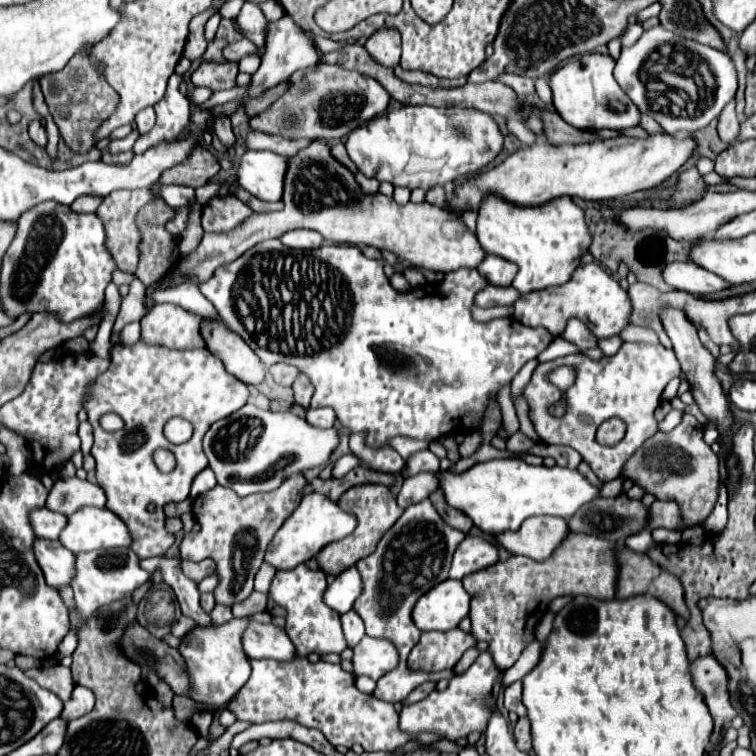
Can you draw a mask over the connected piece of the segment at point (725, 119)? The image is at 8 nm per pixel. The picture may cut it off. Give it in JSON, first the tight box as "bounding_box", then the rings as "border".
{"bounding_box":[717,102,741,144],"border":[[[729,102],[719,116],[719,126],[717,126],[719,138],[725,144],[731,144],[739,138],[739,128],[741,128],[741,124],[739,124],[739,118],[735,114],[735,102]]]}

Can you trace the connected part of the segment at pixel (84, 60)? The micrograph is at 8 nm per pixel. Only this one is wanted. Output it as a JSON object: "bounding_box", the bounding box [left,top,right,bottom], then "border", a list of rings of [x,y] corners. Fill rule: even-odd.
{"bounding_box":[41,52,119,152],"border":[[[87,52],[73,56],[73,60],[69,60],[69,64],[63,70],[43,76],[41,90],[49,112],[55,124],[59,126],[61,136],[65,138],[67,146],[71,146],[75,152],[87,152],[95,146],[91,134],[99,128],[103,120],[107,120],[117,110],[119,104],[117,92],[113,92],[113,88],[99,76],[95,64],[87,58]]]}

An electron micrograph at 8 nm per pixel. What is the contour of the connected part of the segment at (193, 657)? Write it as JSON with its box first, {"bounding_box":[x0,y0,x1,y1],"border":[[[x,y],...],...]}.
{"bounding_box":[179,612,271,710],"border":[[[267,612],[253,614],[247,620],[233,618],[228,623],[216,627],[197,626],[185,636],[185,642],[179,646],[179,652],[185,658],[189,678],[193,680],[191,698],[205,702],[217,710],[221,704],[229,702],[243,688],[251,674],[251,664],[241,644],[241,636],[249,622],[271,622],[271,614]]]}

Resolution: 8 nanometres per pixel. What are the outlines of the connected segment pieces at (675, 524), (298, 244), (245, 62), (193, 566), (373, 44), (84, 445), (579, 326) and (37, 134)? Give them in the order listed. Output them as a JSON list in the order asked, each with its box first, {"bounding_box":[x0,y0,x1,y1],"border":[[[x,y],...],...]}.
[{"bounding_box":[647,502,685,530],"border":[[[653,502],[651,504],[651,522],[647,526],[653,528],[667,528],[667,530],[683,530],[685,520],[681,516],[681,508],[677,502]]]},{"bounding_box":[279,228,323,250],"border":[[[307,228],[289,230],[279,240],[289,248],[301,248],[301,250],[319,248],[323,244],[323,236],[319,236],[315,230],[307,230]]]},{"bounding_box":[239,54,261,74],"border":[[[249,54],[249,56],[243,56],[243,60],[239,62],[239,70],[255,74],[257,68],[259,68],[259,64],[261,64],[261,56],[259,54]]]},{"bounding_box":[181,560,215,582],"border":[[[201,560],[201,562],[183,562],[181,564],[185,576],[189,576],[195,582],[201,582],[205,576],[215,572],[215,562],[213,560]]]},{"bounding_box":[365,30,401,70],"border":[[[379,30],[377,34],[373,34],[367,40],[365,48],[381,66],[385,66],[389,70],[393,70],[399,64],[401,38],[395,30]]]},{"bounding_box":[79,422,93,456],"border":[[[83,422],[79,426],[79,438],[81,438],[81,452],[83,452],[83,456],[87,456],[93,446],[93,430],[91,430],[89,422]]]},{"bounding_box":[561,318,597,352],"border":[[[571,318],[565,326],[565,330],[561,332],[561,338],[575,344],[581,352],[589,350],[589,348],[597,348],[597,338],[593,336],[593,332],[585,326],[583,320],[579,318]]]},{"bounding_box":[29,120,47,146],"border":[[[33,120],[33,122],[29,124],[29,136],[31,136],[31,138],[33,138],[33,142],[35,142],[35,144],[39,144],[39,146],[45,146],[45,144],[47,144],[45,128],[43,128],[43,124],[41,124],[39,120]]]}]

